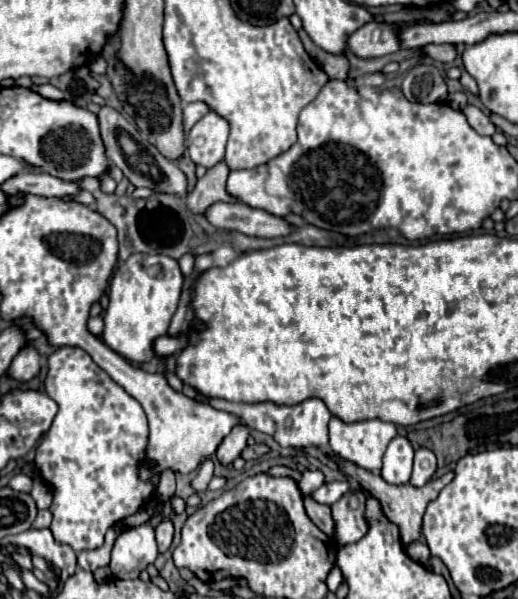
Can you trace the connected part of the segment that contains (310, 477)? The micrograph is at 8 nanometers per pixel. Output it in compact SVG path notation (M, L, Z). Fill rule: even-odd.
M306 470L302 472L302 480L300 480L300 490L304 496L308 496L310 492L314 492L314 488L320 488L324 484L324 474L320 470Z

